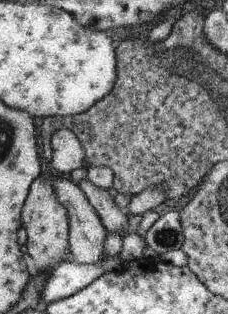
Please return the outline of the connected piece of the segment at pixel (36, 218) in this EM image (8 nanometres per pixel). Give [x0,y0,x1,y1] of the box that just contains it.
[20,175,69,273]

